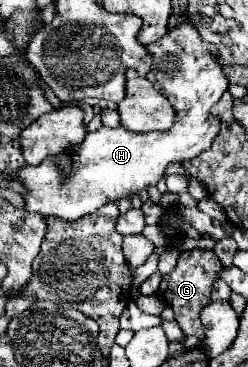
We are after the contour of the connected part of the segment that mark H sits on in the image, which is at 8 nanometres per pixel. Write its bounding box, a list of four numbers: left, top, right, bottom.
[20,22,230,220]

